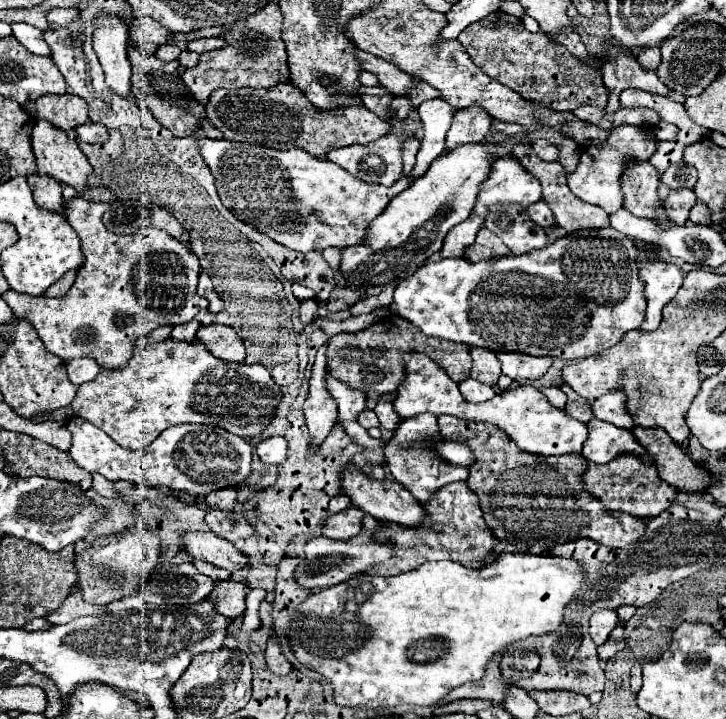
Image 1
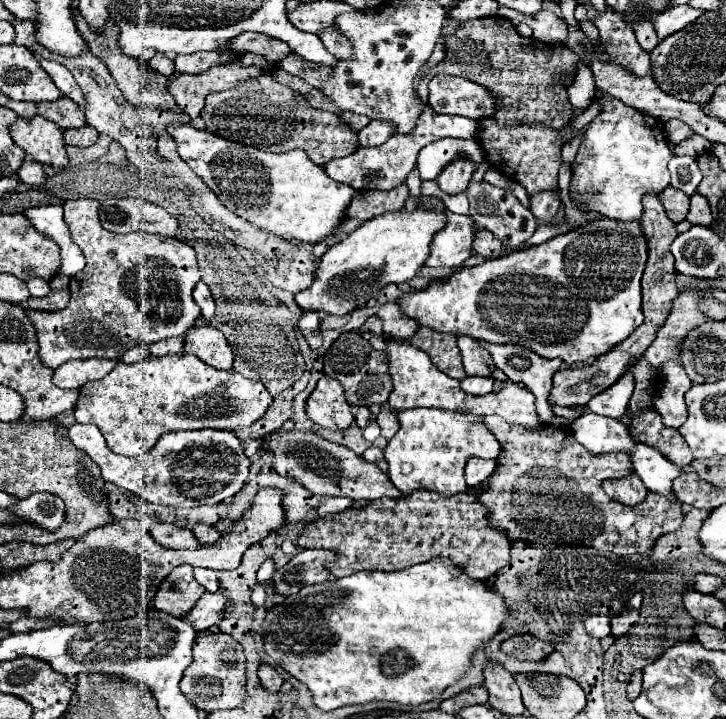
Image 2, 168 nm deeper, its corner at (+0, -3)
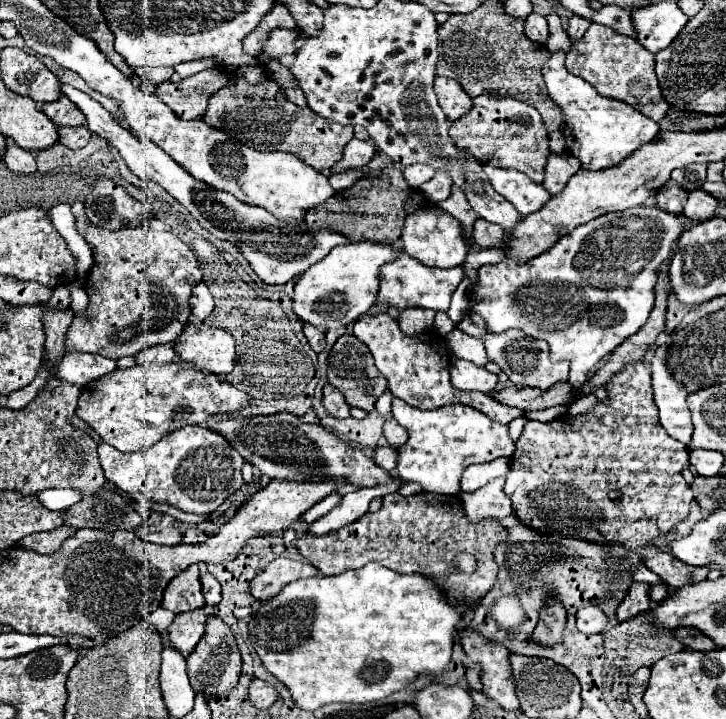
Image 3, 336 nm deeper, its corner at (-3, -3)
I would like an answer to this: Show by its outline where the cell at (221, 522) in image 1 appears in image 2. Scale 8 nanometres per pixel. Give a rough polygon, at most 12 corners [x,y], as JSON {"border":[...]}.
{"border":[[193,526],[193,532],[203,544],[215,544],[221,538],[217,526]]}

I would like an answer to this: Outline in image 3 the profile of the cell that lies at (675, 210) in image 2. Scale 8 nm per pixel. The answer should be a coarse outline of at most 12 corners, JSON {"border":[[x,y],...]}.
{"border":[[664,184],[656,204],[680,216],[688,194],[678,184]]}

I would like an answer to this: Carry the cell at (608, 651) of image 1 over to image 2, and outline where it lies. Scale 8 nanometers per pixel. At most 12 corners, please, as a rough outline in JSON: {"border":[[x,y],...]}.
{"border":[[635,610],[611,618],[611,636],[619,640],[639,618]]}

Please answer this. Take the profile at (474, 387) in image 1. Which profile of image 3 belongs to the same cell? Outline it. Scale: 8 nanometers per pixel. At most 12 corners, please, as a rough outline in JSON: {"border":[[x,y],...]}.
{"border":[[452,360],[458,390],[492,392],[498,378],[468,360]]}

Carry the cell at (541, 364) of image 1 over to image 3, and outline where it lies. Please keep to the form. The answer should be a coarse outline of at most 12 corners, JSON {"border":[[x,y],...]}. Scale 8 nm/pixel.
{"border":[[468,312],[458,328],[484,342],[512,384],[548,390],[568,380],[548,344],[520,328],[494,334]]}

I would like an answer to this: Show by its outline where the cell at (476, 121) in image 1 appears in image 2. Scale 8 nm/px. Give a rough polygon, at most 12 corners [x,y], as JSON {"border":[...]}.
{"border":[[457,156],[435,178],[447,194],[467,188],[475,164]]}

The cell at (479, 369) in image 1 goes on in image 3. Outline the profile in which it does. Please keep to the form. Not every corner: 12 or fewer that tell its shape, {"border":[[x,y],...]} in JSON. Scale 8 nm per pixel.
{"border":[[454,328],[446,336],[454,358],[478,366],[488,362],[484,344]]}

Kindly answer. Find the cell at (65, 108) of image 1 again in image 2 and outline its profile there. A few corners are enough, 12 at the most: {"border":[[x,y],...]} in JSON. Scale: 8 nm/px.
{"border":[[71,98],[39,102],[37,114],[59,128],[81,128],[85,112]]}

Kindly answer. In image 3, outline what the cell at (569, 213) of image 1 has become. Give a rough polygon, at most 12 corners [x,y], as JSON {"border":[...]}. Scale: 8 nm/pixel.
{"border":[[478,96],[450,136],[480,164],[538,184],[550,156],[540,112]]}

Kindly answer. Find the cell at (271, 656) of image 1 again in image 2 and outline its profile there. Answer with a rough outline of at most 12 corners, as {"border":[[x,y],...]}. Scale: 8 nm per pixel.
{"border":[[261,664],[263,688],[279,692],[283,686],[277,666]]}

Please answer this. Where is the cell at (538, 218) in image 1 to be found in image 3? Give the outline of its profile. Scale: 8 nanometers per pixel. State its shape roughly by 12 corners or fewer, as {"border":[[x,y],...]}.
{"border":[[568,152],[550,154],[542,186],[550,194],[564,190],[580,170]]}

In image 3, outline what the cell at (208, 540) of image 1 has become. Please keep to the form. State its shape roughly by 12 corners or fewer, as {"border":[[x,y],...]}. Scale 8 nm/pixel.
{"border":[[140,526],[138,538],[174,546],[182,536],[174,526]]}

